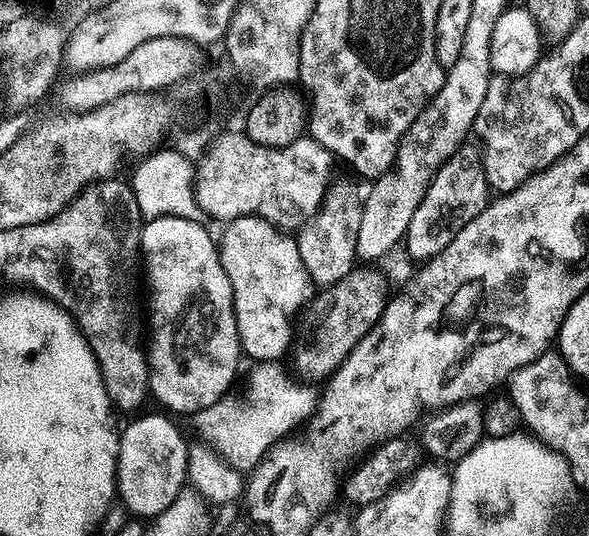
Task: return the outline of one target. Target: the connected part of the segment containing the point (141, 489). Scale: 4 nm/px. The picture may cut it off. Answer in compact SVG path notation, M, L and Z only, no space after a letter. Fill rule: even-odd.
M145 414L127 423L117 440L115 494L120 505L141 520L152 520L162 514L167 504L171 504L171 500L175 500L175 496L179 496L179 492L187 486L190 447L185 444L180 428L172 422L174 419L161 414Z

